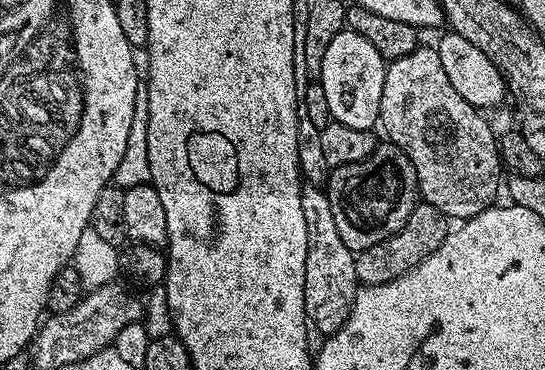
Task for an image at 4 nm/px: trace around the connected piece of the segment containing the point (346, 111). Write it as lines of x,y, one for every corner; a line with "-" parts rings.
349,29
335,33
324,49
320,68
320,82
328,101
331,120
348,125
348,129
371,130
378,123
387,66
387,60
383,59
376,45
360,37
360,33

